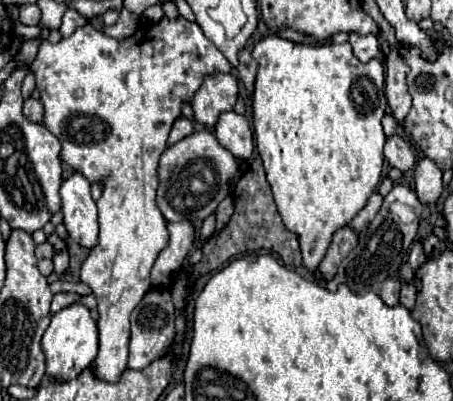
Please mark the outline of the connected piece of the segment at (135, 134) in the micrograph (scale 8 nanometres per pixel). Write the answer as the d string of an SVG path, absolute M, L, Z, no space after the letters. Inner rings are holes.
M163 17L159 23L151 25L151 27L145 27L131 35L129 39L123 39L123 41L117 41L101 31L97 31L95 27L91 27L89 23L79 27L71 37L63 37L59 43L49 43L47 39L41 39L41 45L39 45L39 51L37 51L37 57L35 61L31 63L31 73L35 75L35 81L37 81L37 89L41 93L41 103L43 103L43 109L45 109L45 115L43 115L43 125L59 139L61 143L61 159L65 163L71 165L73 171L81 171L91 183L97 183L97 181L103 181L105 183L105 189L103 189L103 195L101 199L97 201L97 207L99 207L99 239L97 239L97 245L91 249L89 257L85 259L83 267L81 267L81 281L87 283L97 299L97 311L99 311L99 319L97 319L97 327L99 327L99 353L95 357L95 361L91 363L91 369L95 373L97 379L103 379L103 381L109 381L109 383L115 383L119 381L121 373L127 369L127 347L129 347L129 315L131 311L139 305L139 301L143 299L143 295L149 291L149 273L151 273L151 267L157 259L157 255L163 251L163 247L167 247L169 243L169 233L167 233L167 221L163 219L161 211L157 209L155 205L155 191L157 191L157 161L161 157L161 153L167 149L167 135L171 131L171 125L173 121L181 115L181 103L183 101L191 101L191 97L195 95L195 91L199 89L201 81L203 81L203 75L209 75L209 73L229 73L231 71L231 65L229 61L223 57L223 53L203 35L201 27L197 23L189 23L185 21L183 17L177 17L177 19L167 19Z

